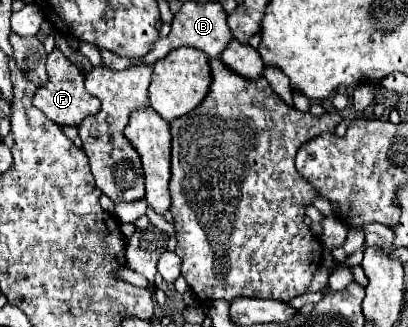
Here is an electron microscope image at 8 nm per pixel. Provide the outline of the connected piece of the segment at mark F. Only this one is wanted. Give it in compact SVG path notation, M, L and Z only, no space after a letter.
M54 49L48 59L46 59L46 71L48 71L48 83L38 87L34 93L34 107L38 107L50 121L58 123L58 125L70 125L70 127L78 127L88 115L98 113L100 109L100 101L96 97L92 97L90 93L86 93L84 89L84 73L70 63L58 49Z

